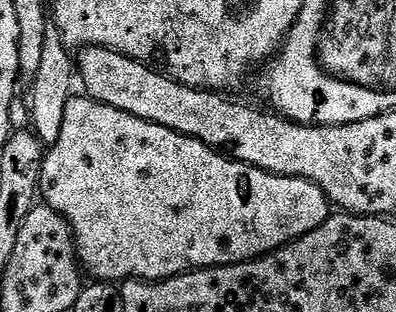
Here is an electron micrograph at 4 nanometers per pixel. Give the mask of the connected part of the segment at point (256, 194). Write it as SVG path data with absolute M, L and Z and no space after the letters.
M70 97L63 116L63 133L59 133L59 141L55 141L46 150L43 169L41 170L40 198L44 206L55 209L69 223L73 230L73 241L77 249L77 257L86 272L93 274L97 281L124 281L139 279L147 283L160 283L163 279L173 279L176 275L184 275L186 271L200 271L202 267L230 267L232 263L247 263L251 259L260 259L278 251L286 243L294 243L299 237L319 229L329 220L331 204L315 185L306 179L272 175L258 167L240 163L238 159L214 151L203 145L203 141L187 137L183 133L175 133L163 125L155 125L151 121L143 121L143 117L131 117L131 113L123 113L111 105L103 105L88 97Z

